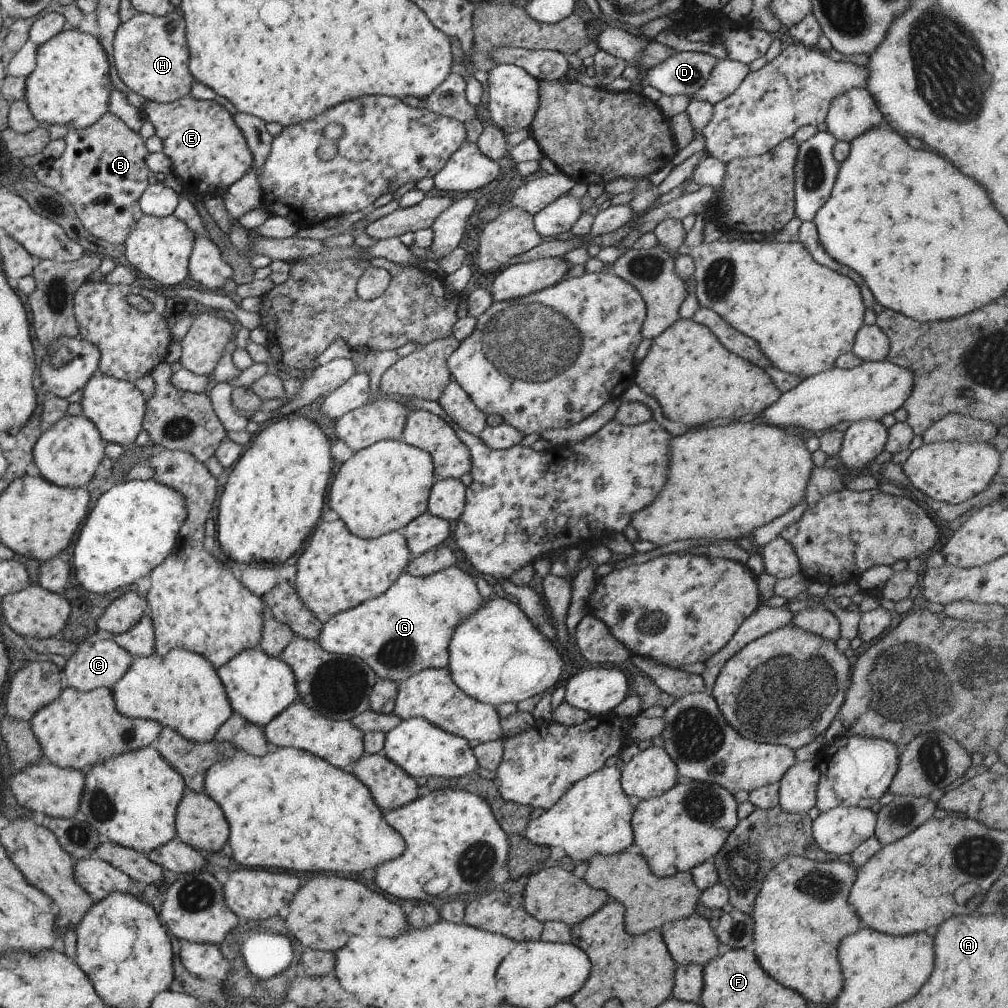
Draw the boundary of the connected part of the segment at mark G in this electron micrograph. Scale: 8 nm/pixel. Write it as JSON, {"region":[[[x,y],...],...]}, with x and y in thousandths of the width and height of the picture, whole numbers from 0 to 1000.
{"region":[[[450,561],[422,573],[406,571],[401,567],[380,589],[323,614],[313,636],[320,647],[352,652],[354,656],[363,659],[370,671],[396,679],[418,665],[441,663],[443,637],[449,631],[451,621],[457,617],[457,613],[469,609],[469,605],[473,605],[479,595],[468,572]]]}

